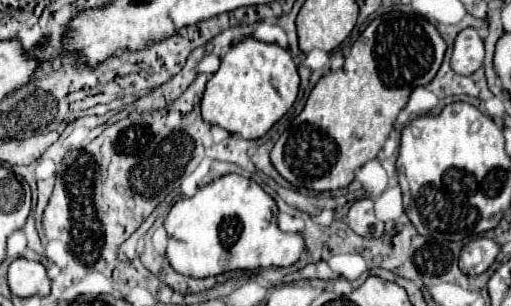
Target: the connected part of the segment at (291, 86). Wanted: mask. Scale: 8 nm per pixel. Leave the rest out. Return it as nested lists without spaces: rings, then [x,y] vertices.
[[[245,38],[225,54],[219,72],[207,82],[201,100],[203,120],[211,126],[221,126],[231,134],[239,134],[241,138],[257,140],[287,114],[297,92],[299,74],[291,54],[277,44],[263,44],[255,38]]]

